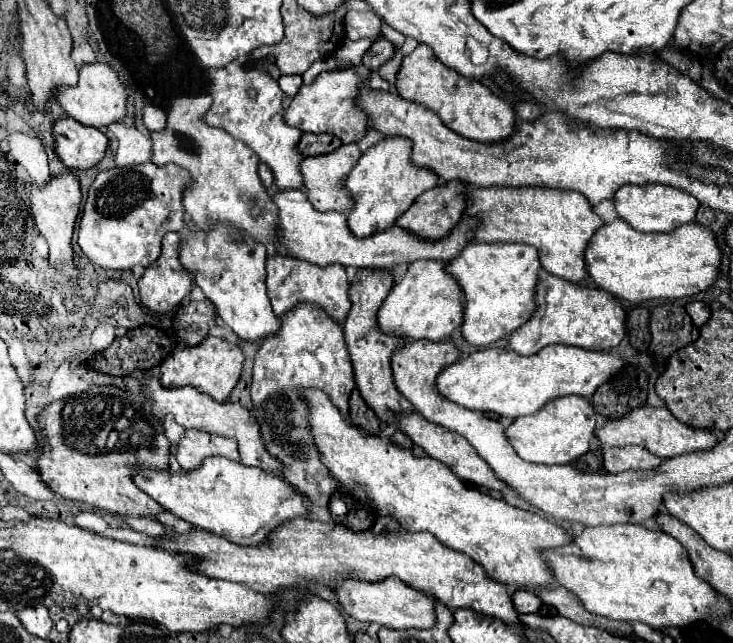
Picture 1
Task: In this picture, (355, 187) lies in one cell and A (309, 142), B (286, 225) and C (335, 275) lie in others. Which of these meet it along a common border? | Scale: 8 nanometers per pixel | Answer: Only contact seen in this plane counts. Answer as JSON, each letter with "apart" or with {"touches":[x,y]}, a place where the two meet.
{"A":"apart","B":{"touches":[367,235]},"C":"apart"}

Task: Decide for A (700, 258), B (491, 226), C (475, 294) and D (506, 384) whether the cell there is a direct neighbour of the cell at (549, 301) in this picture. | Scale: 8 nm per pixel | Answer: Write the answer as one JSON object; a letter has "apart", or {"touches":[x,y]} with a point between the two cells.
{"A":{"touches":[609,292]},"B":{"touches":[562,278]},"C":{"touches":[533,311]},"D":{"touches":[554,344]}}

